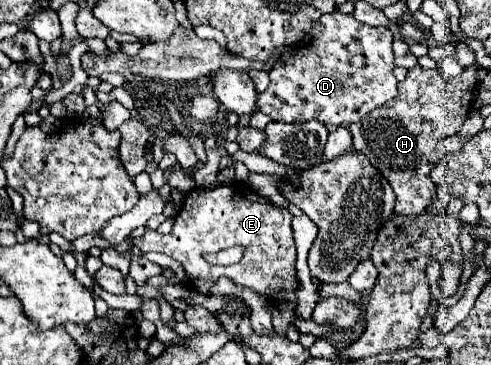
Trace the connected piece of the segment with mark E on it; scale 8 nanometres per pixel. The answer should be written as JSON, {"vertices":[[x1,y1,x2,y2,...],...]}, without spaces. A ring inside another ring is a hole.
{"vertices":[[221,185,213,189,195,187,187,193,177,217,173,231,161,235,157,231,145,231,143,237,135,239,135,247,141,251,159,251,179,261,199,293,207,293,219,277,229,277,237,285,251,287,253,291,271,297,277,289,295,291,299,281,295,277,295,241,291,231,293,215,277,209,271,201,263,199,247,185],[233,245,243,245,245,253,239,263,233,265,211,265,205,255,219,253]]}

